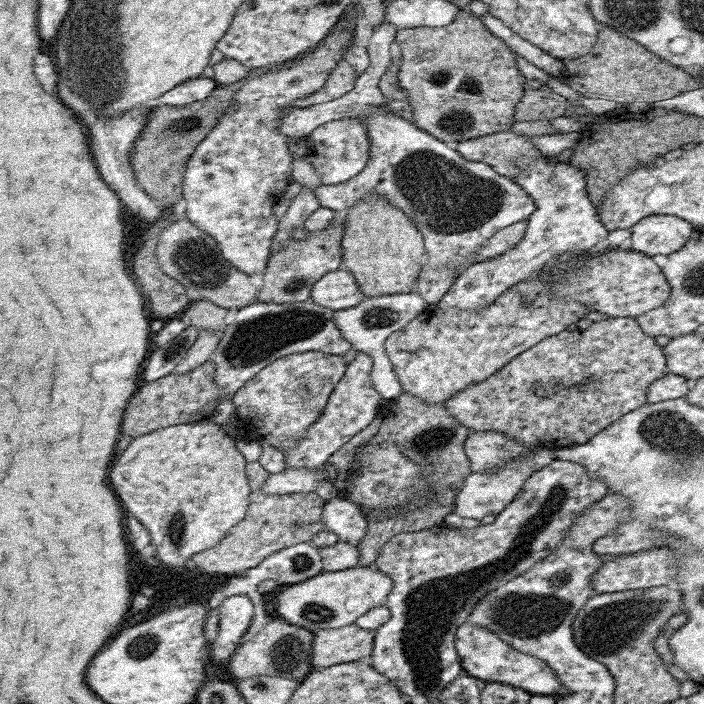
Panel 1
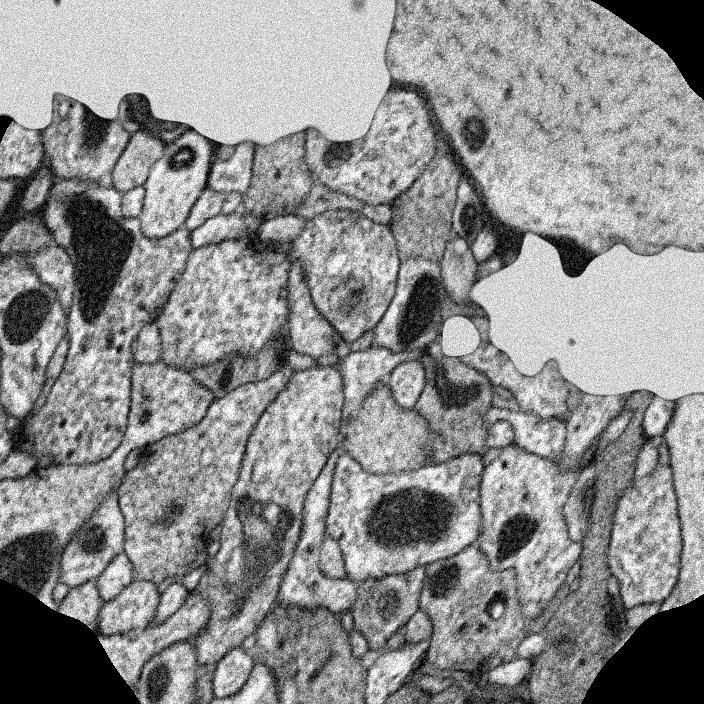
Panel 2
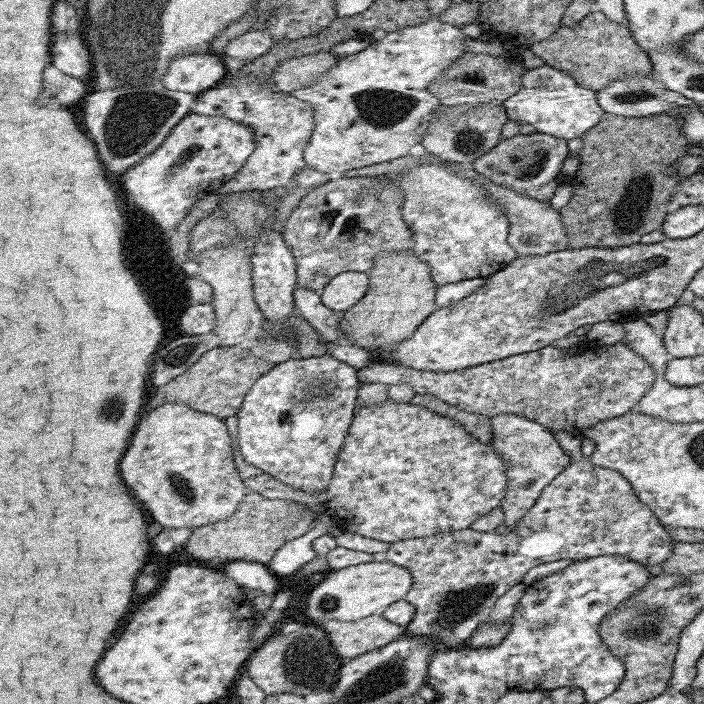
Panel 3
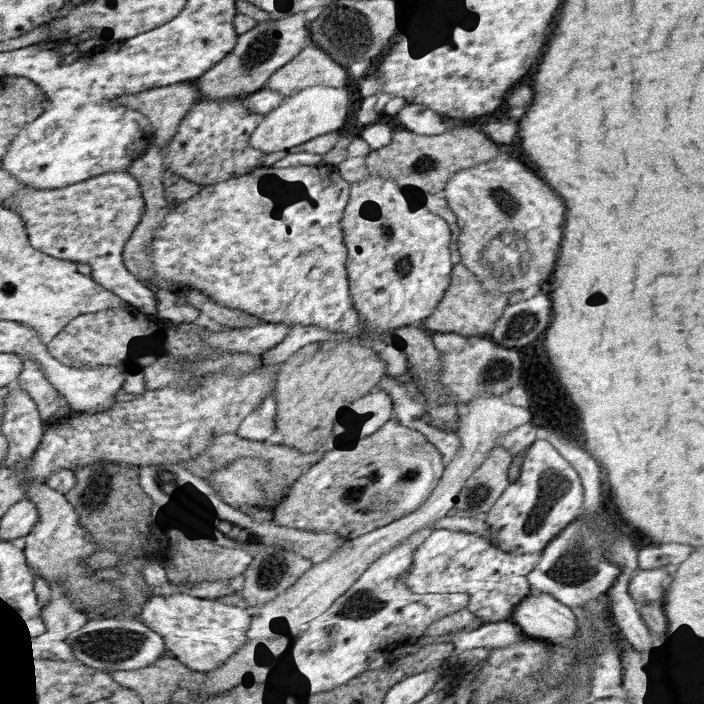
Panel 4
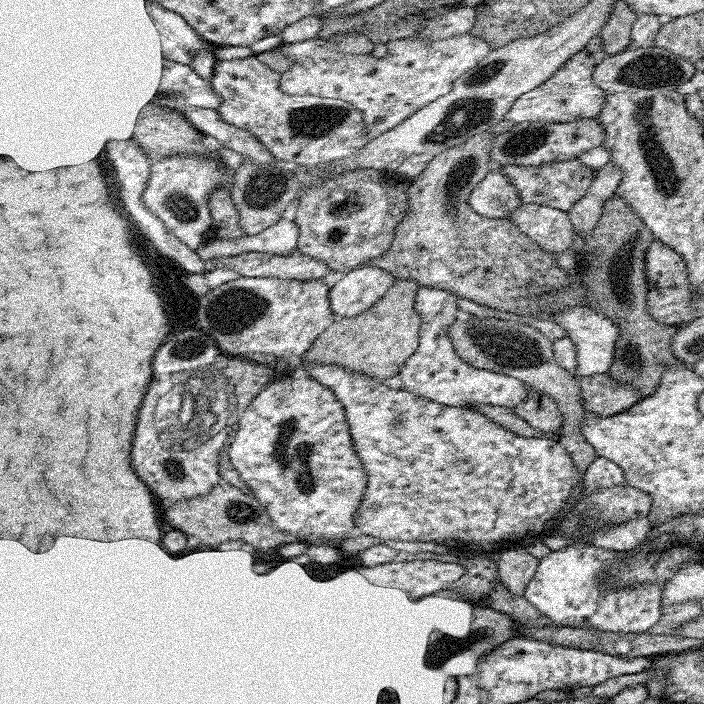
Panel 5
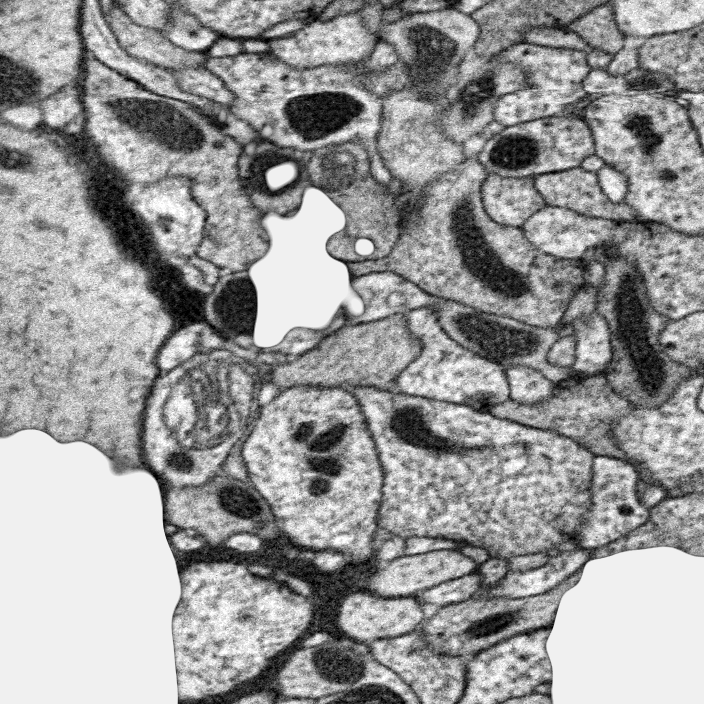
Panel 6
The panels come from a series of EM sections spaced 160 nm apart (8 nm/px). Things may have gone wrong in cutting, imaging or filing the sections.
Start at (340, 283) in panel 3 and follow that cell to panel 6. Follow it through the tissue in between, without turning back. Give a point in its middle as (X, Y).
(369, 298)

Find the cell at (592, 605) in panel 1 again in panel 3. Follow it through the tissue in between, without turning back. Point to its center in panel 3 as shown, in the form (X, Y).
(645, 633)

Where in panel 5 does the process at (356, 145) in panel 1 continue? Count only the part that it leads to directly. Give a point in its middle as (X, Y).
(415, 73)

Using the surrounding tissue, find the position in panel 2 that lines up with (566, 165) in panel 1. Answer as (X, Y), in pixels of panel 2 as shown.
(349, 636)

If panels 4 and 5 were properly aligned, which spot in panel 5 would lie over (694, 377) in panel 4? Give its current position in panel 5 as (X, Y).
(16, 279)

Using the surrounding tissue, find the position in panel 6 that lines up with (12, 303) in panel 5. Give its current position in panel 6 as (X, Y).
(9, 310)

